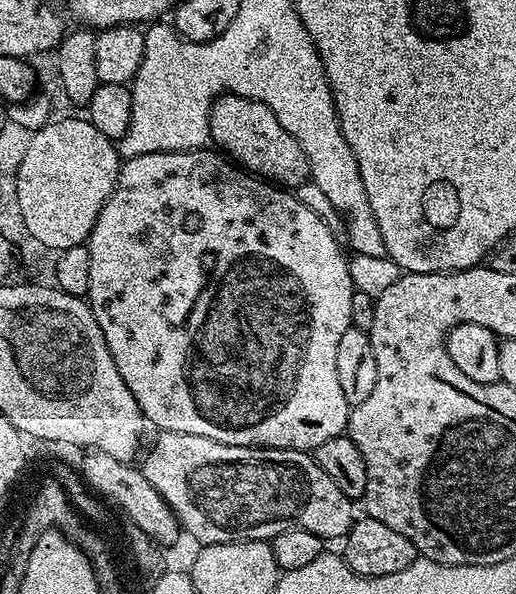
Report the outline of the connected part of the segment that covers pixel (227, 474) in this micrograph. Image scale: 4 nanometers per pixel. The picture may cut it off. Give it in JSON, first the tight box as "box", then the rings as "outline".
{"box":[139,432,355,545],"outline":[[[161,432],[158,437],[158,440],[153,444],[153,449],[146,454],[145,461],[140,461],[139,467],[147,478],[147,482],[151,482],[151,486],[155,490],[159,490],[162,498],[169,503],[171,510],[177,515],[177,523],[181,525],[186,533],[190,532],[198,540],[198,545],[226,544],[232,540],[272,541],[275,534],[294,526],[303,530],[311,530],[311,534],[321,537],[326,542],[332,542],[336,536],[337,539],[344,538],[353,524],[355,519],[355,513],[353,513],[354,501],[348,500],[343,494],[343,490],[339,490],[339,486],[335,486],[335,482],[331,482],[331,478],[327,478],[327,474],[318,466],[309,452],[300,452],[294,448],[244,448],[243,446],[231,446],[223,442],[215,442],[211,438],[203,438],[195,434],[183,434],[182,432]]]}

